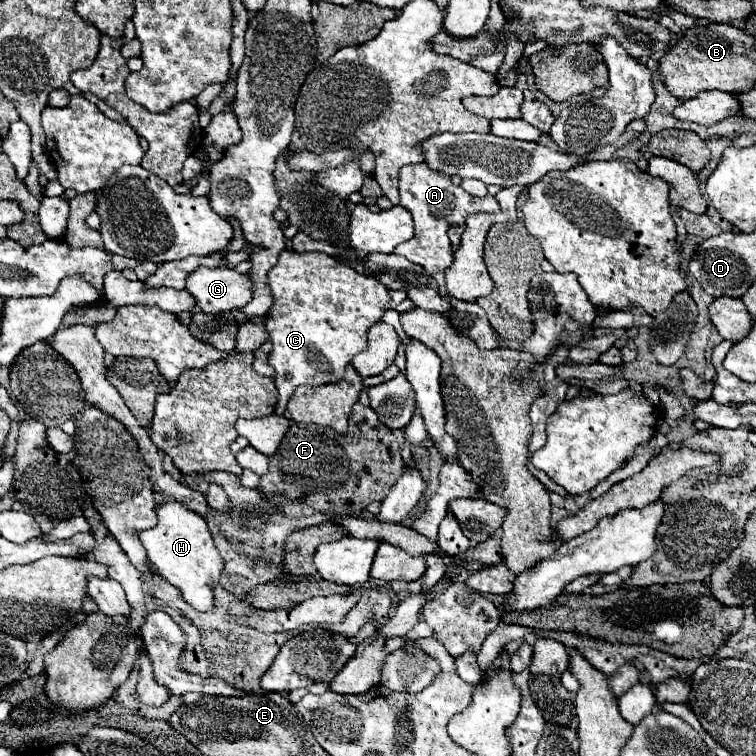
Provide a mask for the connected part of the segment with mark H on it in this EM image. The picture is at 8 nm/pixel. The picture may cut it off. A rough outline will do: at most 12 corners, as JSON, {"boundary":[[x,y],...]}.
{"boundary":[[170,501],[138,531],[148,561],[210,611],[224,559],[202,515]]}

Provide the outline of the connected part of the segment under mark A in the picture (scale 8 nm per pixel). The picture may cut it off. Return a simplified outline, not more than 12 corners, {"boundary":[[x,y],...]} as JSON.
{"boundary":[[426,163],[400,169],[400,205],[416,237],[394,253],[444,287],[446,231],[472,213],[498,211]]}

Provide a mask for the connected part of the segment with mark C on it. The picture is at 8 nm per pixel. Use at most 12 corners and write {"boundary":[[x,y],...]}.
{"boundary":[[282,251],[266,331],[278,391],[344,379],[390,303],[374,275]]}

